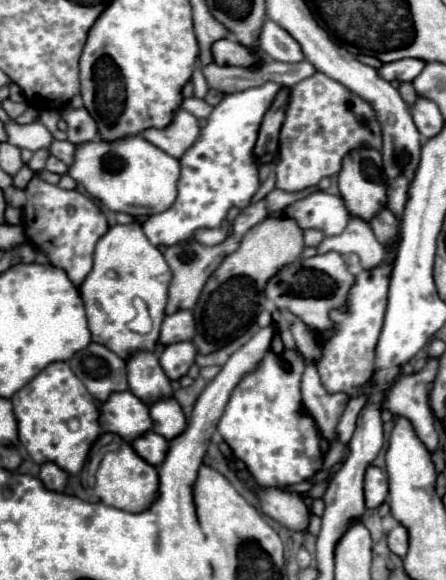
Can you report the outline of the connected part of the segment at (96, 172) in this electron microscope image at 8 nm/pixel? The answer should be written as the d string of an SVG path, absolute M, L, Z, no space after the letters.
M129 136L123 138L121 142L85 142L79 144L75 150L75 162L67 172L77 184L83 184L85 190L95 196L97 200L101 200L109 210L113 212L125 212L131 216L151 216L151 214L159 214L165 212L169 206L173 206L175 198L177 198L177 180L179 180L179 162L165 154L163 150L159 150L157 146L153 146L151 142L147 142L141 136Z

